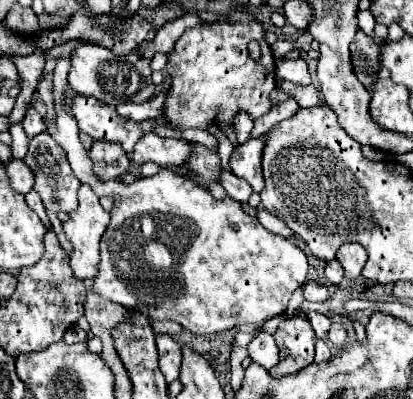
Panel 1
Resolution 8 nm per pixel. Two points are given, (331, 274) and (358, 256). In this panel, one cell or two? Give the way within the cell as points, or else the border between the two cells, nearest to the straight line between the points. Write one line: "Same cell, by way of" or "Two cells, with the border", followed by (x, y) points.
Two cells, with the border (336, 259), (338, 260), (338, 263), (341, 263), (342, 269), (344, 271), (344, 277)

